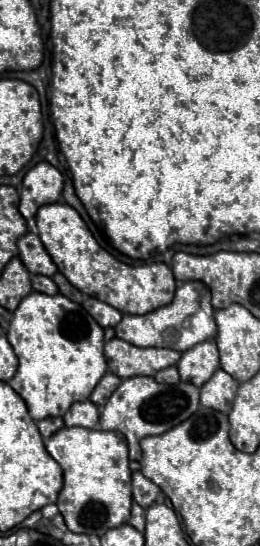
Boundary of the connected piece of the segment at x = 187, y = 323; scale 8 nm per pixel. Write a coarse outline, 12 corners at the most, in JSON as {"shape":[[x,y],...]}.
{"shape":[[188,280],[170,304],[124,314],[116,336],[184,352],[216,336],[210,290]]}

